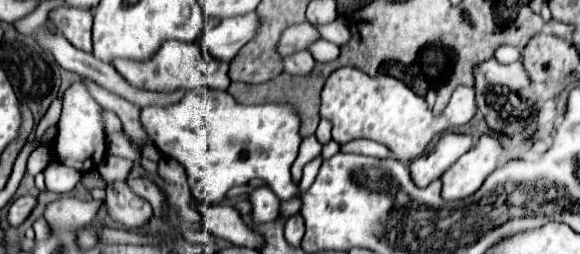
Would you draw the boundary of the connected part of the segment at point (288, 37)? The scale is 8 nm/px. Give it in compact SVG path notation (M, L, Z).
M310 23L292 25L282 33L282 39L278 43L278 51L282 55L294 55L294 51L306 51L310 47L310 41L316 41L320 37L318 29Z

